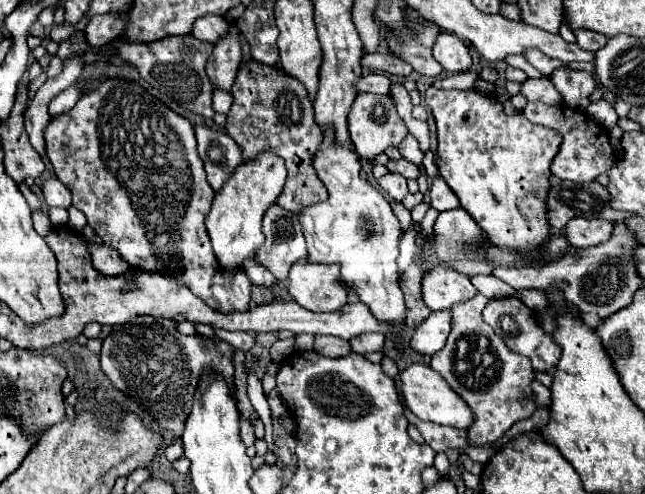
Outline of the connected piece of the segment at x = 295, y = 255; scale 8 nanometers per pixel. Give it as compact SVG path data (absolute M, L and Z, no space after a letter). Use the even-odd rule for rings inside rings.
M273 203L263 217L263 235L265 243L255 251L255 257L279 281L285 281L291 265L307 255L299 217Z

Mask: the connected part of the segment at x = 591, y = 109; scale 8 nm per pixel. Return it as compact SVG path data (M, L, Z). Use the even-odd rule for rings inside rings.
M599 99L599 101L595 101L595 103L591 103L589 107L587 107L587 113L601 125L601 127L605 127L605 129L611 129L615 123L617 123L617 113L615 113L615 109L613 109L613 105L611 103L607 103L605 99Z

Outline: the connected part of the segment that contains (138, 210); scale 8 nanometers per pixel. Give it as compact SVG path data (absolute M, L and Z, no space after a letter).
M101 79L95 89L81 95L69 113L49 121L45 127L45 151L57 179L73 193L73 207L85 213L87 223L103 243L115 249L131 267L159 271L189 285L211 309L221 309L223 313L249 309L251 281L245 269L239 267L233 273L225 273L211 249L205 215L211 209L215 191L207 183L189 119L171 111L135 81Z

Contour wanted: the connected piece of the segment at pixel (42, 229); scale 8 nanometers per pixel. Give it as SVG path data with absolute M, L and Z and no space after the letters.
M33 211L33 225L35 225L35 231L43 237L43 233L47 233L47 229L51 227L51 221L49 221L49 215L43 213L43 211Z

